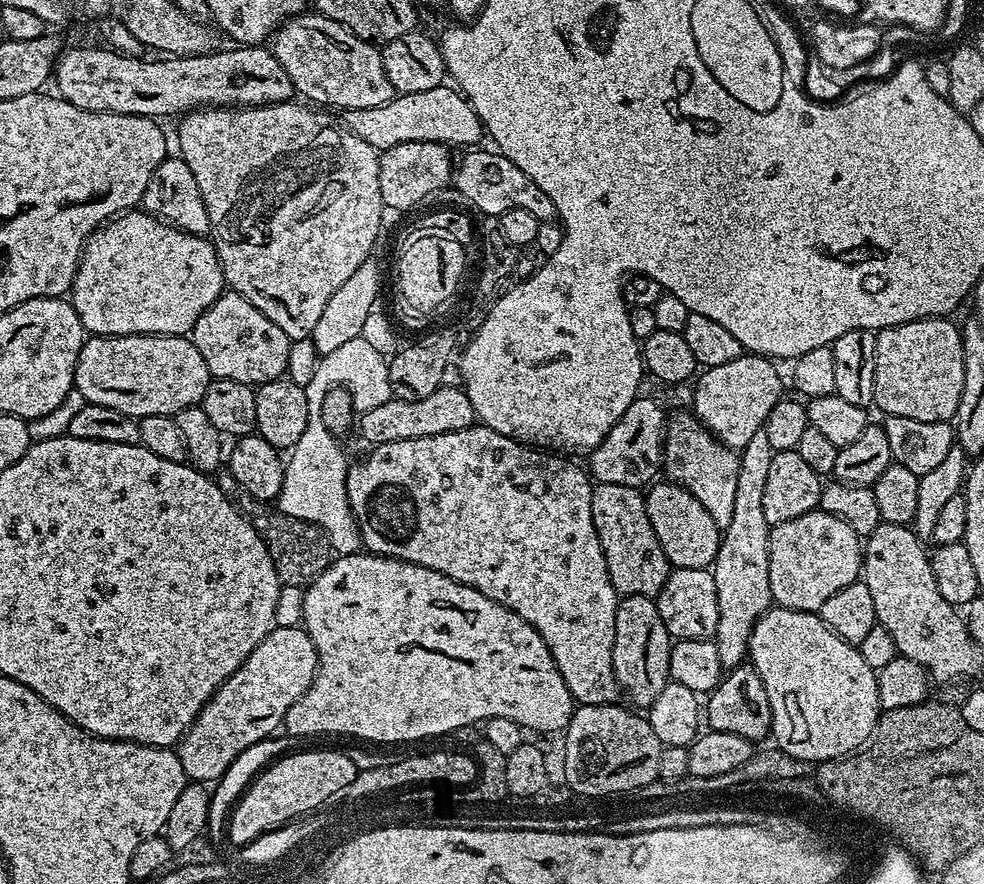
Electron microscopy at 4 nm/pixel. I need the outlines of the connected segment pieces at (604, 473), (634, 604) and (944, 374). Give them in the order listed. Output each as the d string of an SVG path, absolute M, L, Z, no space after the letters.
M638 398L587 457L587 471L596 484L617 484L643 489L657 479L664 463L666 415L656 400Z
M625 596L617 603L616 617L614 618L614 642L612 643L612 661L614 674L620 684L620 691L625 697L633 700L631 703L637 709L647 709L649 704L662 694L662 686L669 682L670 650L674 641L669 636L666 626L662 622L662 614L658 614L658 606L651 596Z
M931 316L876 332L872 398L875 407L880 407L884 416L915 418L917 422L951 421L955 417L964 385L964 339L960 336L960 328L950 321L942 316Z

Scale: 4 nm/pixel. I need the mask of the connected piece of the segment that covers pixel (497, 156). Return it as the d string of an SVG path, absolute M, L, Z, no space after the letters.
M468 150L464 157L459 157L454 168L454 188L457 188L474 207L480 212L492 218L500 217L506 210L527 210L534 214L542 222L552 222L557 219L558 213L554 202L546 198L546 190L538 186L510 158L506 158L500 152L489 150L489 152L476 152L480 150Z

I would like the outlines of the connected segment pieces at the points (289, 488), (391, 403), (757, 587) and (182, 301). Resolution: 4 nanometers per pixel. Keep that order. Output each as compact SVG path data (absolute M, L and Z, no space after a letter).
M309 411L308 425L302 438L291 449L284 465L282 490L276 496L275 507L290 518L302 518L306 522L316 524L330 538L334 546L340 544L360 544L360 528L356 524L354 514L350 510L350 502L346 494L346 477L348 477L349 461L344 461L344 452L332 432L320 421L321 413Z
M441 386L434 394L426 394L426 398L417 400L390 399L373 408L365 408L359 413L360 436L368 446L385 444L386 442L402 442L410 438L430 438L434 434L450 434L454 430L473 427L477 423L474 406L470 406L470 398L464 393L463 387L448 388Z
M759 428L740 450L733 517L729 526L723 529L719 552L712 567L718 595L718 626L714 639L718 646L718 658L728 670L737 667L747 657L750 634L773 603L768 548L771 525L766 522L766 514L763 513L763 487L766 486L773 454L764 428Z
M143 210L121 212L119 216L96 229L88 241L84 243L84 253L80 255L80 265L76 268L76 277L72 280L70 303L82 322L85 333L94 336L188 336L204 311L226 291L224 271L211 239L195 236L189 232L178 230L174 226L164 224L156 216Z

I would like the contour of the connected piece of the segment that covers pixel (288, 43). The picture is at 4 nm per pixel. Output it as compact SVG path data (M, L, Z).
M308 15L292 17L270 37L270 51L282 62L282 70L286 70L293 89L299 95L301 92L305 101L328 110L336 107L366 110L366 106L389 104L394 93L390 78L386 78L386 66L382 66L380 48L358 38L329 16Z

